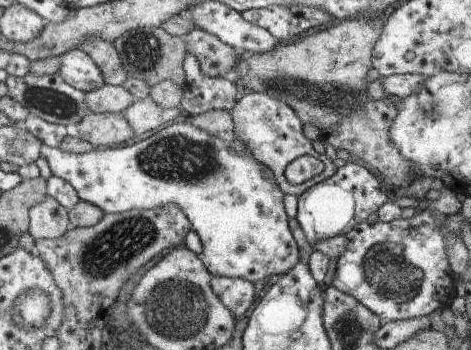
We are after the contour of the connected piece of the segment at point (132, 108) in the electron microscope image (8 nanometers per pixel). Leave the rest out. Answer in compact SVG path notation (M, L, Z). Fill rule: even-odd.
M149 96L142 100L134 101L121 112L129 125L135 130L136 135L141 133L150 135L161 130L170 121L173 121L179 113L184 113L181 106L176 108L161 109Z

